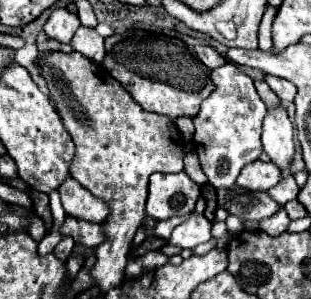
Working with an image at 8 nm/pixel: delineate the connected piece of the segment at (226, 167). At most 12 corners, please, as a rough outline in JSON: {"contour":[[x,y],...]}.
{"contour":[[233,63],[195,123],[195,151],[215,189],[263,153],[267,113]]}

